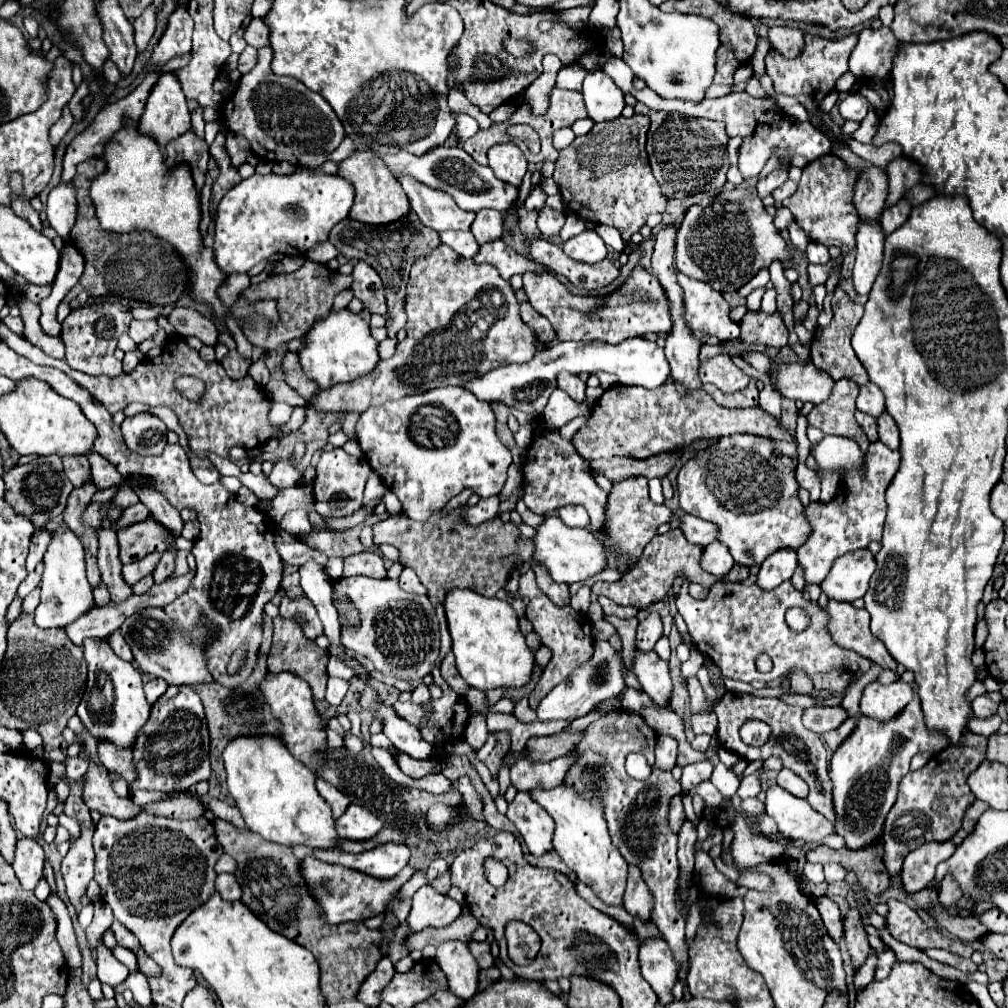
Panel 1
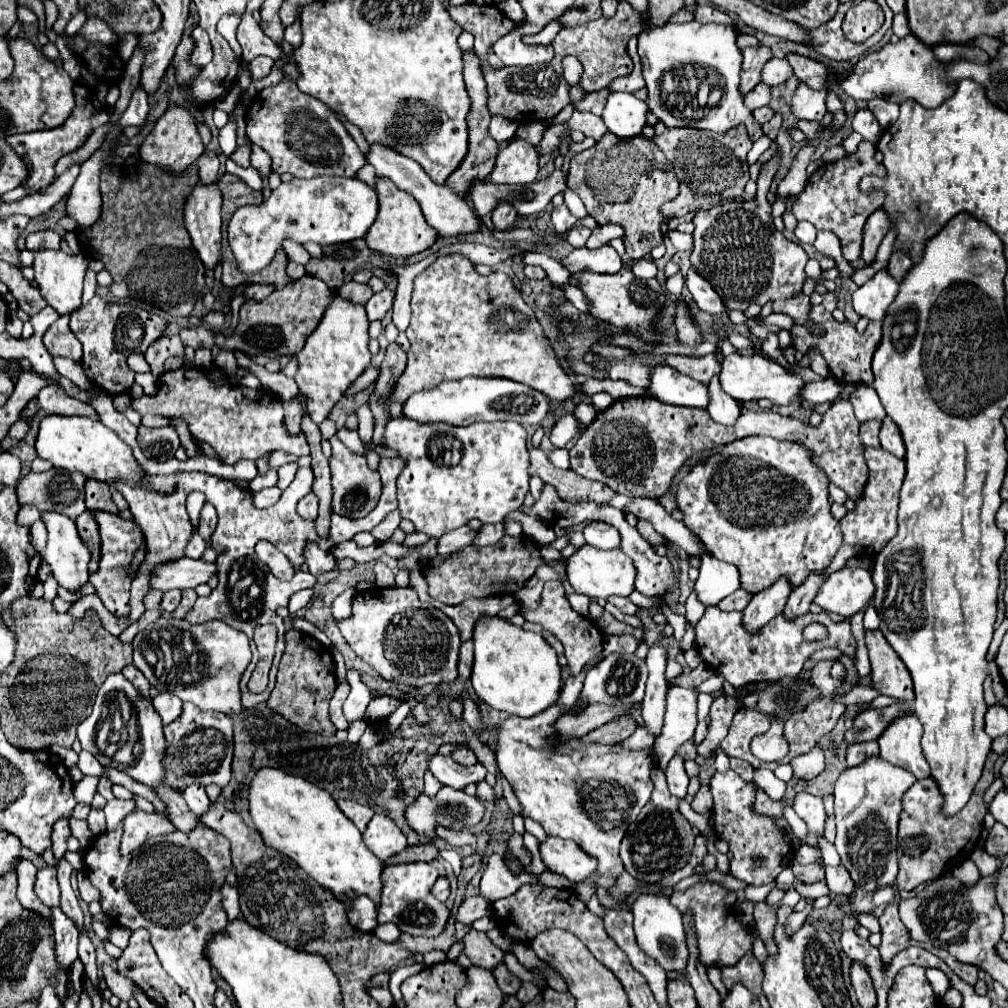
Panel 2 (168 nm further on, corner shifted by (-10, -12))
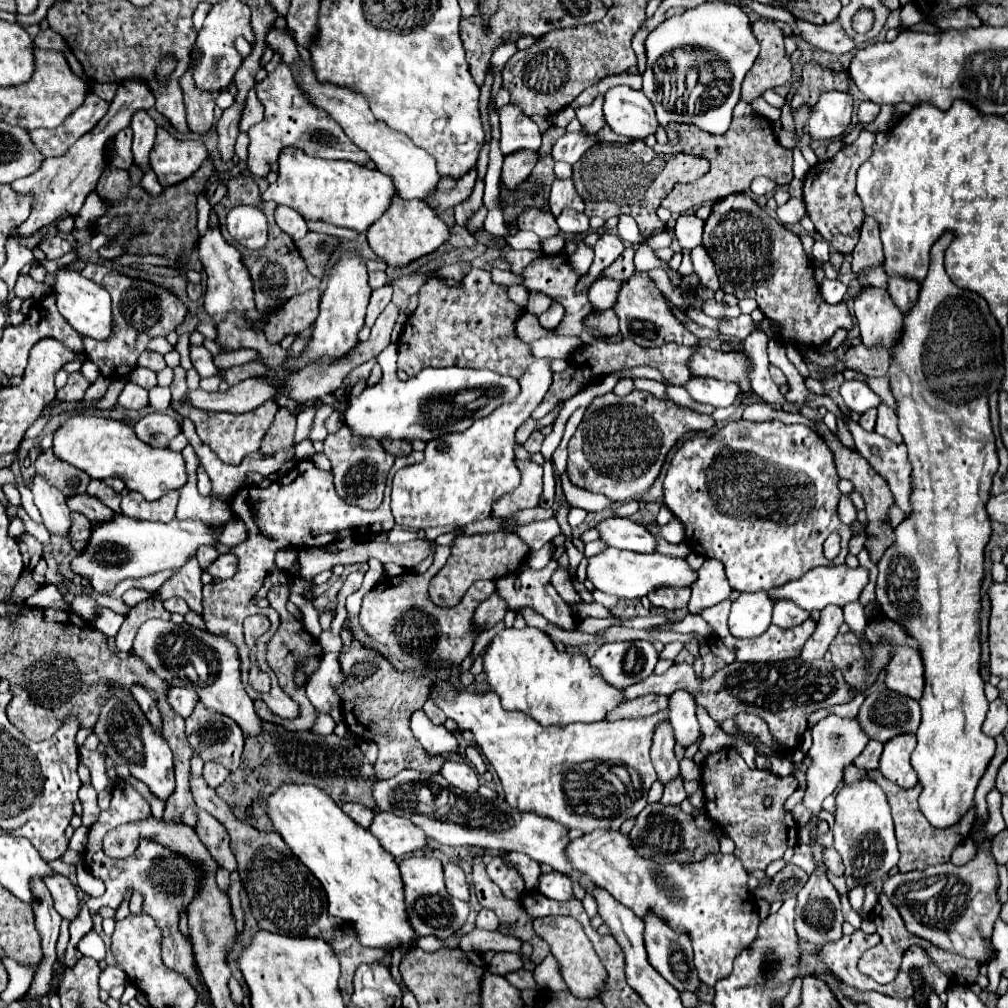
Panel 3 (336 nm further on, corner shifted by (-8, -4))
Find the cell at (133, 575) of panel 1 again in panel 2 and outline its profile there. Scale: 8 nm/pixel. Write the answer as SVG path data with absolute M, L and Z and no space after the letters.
M182 557L182 559L158 565L152 577L152 587L160 591L188 589L188 587L194 589L200 583L208 583L210 577L214 575L218 575L216 563L206 563L202 559L194 561L194 559Z

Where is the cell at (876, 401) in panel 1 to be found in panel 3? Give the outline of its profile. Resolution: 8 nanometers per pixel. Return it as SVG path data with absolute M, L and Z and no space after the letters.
M856 379L844 381L840 385L840 395L842 395L846 407L856 413L864 413L882 403L882 399L864 381L856 381Z

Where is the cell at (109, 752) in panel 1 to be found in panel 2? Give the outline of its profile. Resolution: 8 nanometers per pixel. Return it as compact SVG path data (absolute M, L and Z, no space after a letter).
M160 785L160 787L156 789L156 793L158 793L158 795L162 797L162 801L168 805L168 811L170 811L168 817L170 817L170 821L176 825L178 831L190 833L190 831L194 831L194 829L198 827L200 819L188 809L188 805L186 805L186 801L184 801L182 795L174 793L168 785Z

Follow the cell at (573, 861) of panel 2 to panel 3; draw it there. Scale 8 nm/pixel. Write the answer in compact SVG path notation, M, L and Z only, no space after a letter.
M592 831L568 843L568 861L576 871L594 879L622 905L630 907L638 917L654 911L668 919L668 925L678 933L688 933L694 947L694 965L700 981L714 987L718 979L732 973L732 963L742 947L748 947L758 935L756 901L746 889L748 873L734 855L710 853L692 865L666 863L658 865L640 859L628 835L620 831Z

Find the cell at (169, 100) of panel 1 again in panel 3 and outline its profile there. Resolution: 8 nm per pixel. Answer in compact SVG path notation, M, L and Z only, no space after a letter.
M158 127L156 143L150 151L150 165L162 187L190 177L206 157L208 149L202 141L178 141L164 127Z

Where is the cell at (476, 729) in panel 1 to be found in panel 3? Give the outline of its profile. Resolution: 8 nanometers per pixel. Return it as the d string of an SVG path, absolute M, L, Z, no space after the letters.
M444 761L440 769L442 777L454 785L460 787L462 791L476 791L478 789L478 775L468 763L458 763L458 761Z

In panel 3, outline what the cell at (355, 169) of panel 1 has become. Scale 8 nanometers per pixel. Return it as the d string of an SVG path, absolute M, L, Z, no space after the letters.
M398 193L392 197L392 203L388 207L388 211L384 211L384 215L372 223L372 227L366 233L368 245L372 247L372 251L386 261L388 265L394 267L402 267L408 265L410 261L432 253L434 249L438 249L446 239L448 239L448 227L444 225L444 221L438 217L438 213L428 207L426 201L420 199L400 199Z

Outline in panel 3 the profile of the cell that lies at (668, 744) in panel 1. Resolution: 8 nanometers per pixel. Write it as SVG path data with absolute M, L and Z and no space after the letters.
M678 775L676 779L672 779L672 783L664 785L664 795L662 795L662 803L668 805L678 805L682 799L686 799L686 791L684 791L684 781L682 777Z

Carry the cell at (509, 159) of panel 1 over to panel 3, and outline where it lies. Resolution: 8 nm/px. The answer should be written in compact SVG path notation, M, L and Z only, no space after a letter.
M506 105L500 111L500 151L504 155L512 155L512 151L538 151L540 149L540 131L538 125L532 123L516 105Z

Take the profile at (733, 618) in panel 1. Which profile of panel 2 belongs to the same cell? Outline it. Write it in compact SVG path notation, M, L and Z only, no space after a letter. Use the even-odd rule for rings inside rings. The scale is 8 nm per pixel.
M708 607L700 623L696 625L696 645L698 653L708 667L718 671L724 679L728 679L734 687L758 681L774 681L782 675L798 675L802 671L804 661L818 649L824 647L840 647L842 653L854 659L854 635L850 631L850 623L834 623L828 613L820 615L804 615L802 619L794 619L794 623L786 623L782 615L772 619L758 635L750 635L742 627L740 611L722 611L718 607ZM810 623L820 623L828 629L828 637L824 641L808 641L802 631Z

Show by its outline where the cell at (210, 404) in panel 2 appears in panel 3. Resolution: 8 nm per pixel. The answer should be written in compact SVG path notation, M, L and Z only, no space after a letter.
M182 367L174 369L174 381L170 385L172 391L172 409L176 413L180 413L182 417L188 417L194 425L196 431L200 435L200 439L224 461L224 463L232 463L238 465L246 455L254 453L260 449L260 441L266 435L266 431L270 429L274 415L278 411L278 405L274 401L266 401L260 407L256 407L250 413L212 413L212 411L200 411L198 407L192 407L192 403L188 403L188 385L186 385L186 371Z

